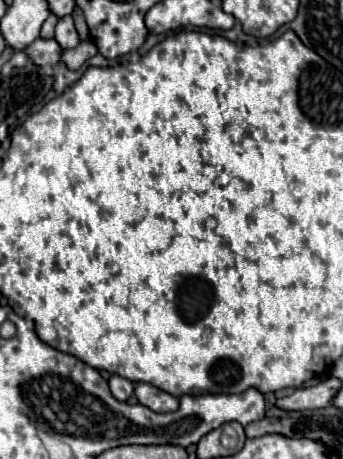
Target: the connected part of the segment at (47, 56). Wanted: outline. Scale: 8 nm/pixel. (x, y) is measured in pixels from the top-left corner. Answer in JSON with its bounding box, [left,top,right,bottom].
[24,38,62,66]

